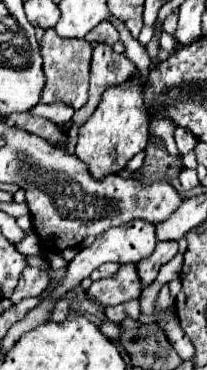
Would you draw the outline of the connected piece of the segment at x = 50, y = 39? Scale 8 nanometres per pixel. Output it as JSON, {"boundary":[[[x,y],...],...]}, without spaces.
{"boundary":[[[47,29],[41,55],[43,55],[43,71],[47,77],[47,85],[43,89],[43,103],[63,101],[71,105],[75,111],[87,103],[87,89],[89,89],[89,63],[91,63],[91,45],[85,39],[61,39],[55,29]]]}

